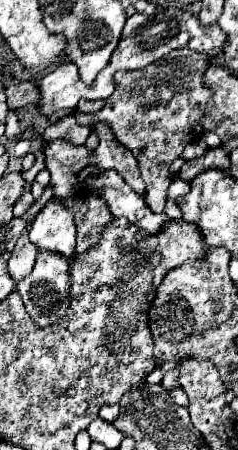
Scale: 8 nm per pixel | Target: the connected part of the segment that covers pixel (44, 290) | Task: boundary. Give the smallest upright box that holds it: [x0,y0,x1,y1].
[17,254,69,328]

